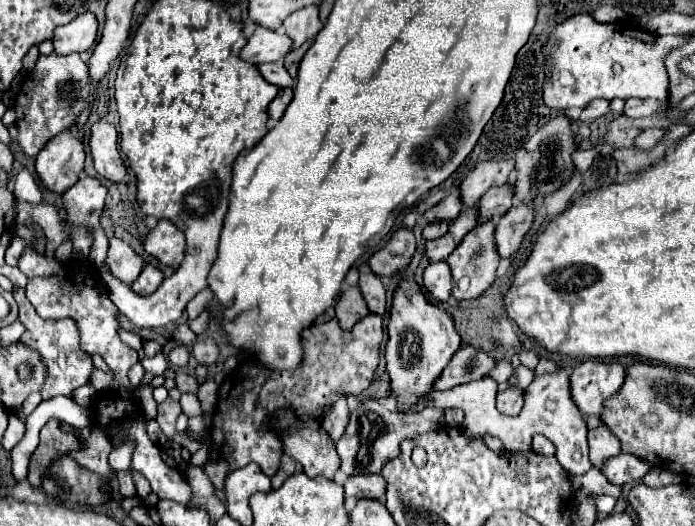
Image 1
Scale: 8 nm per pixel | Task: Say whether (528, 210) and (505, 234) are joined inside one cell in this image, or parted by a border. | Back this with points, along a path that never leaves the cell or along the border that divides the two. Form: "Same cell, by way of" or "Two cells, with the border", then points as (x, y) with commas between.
Same cell, by way of (503, 230)

